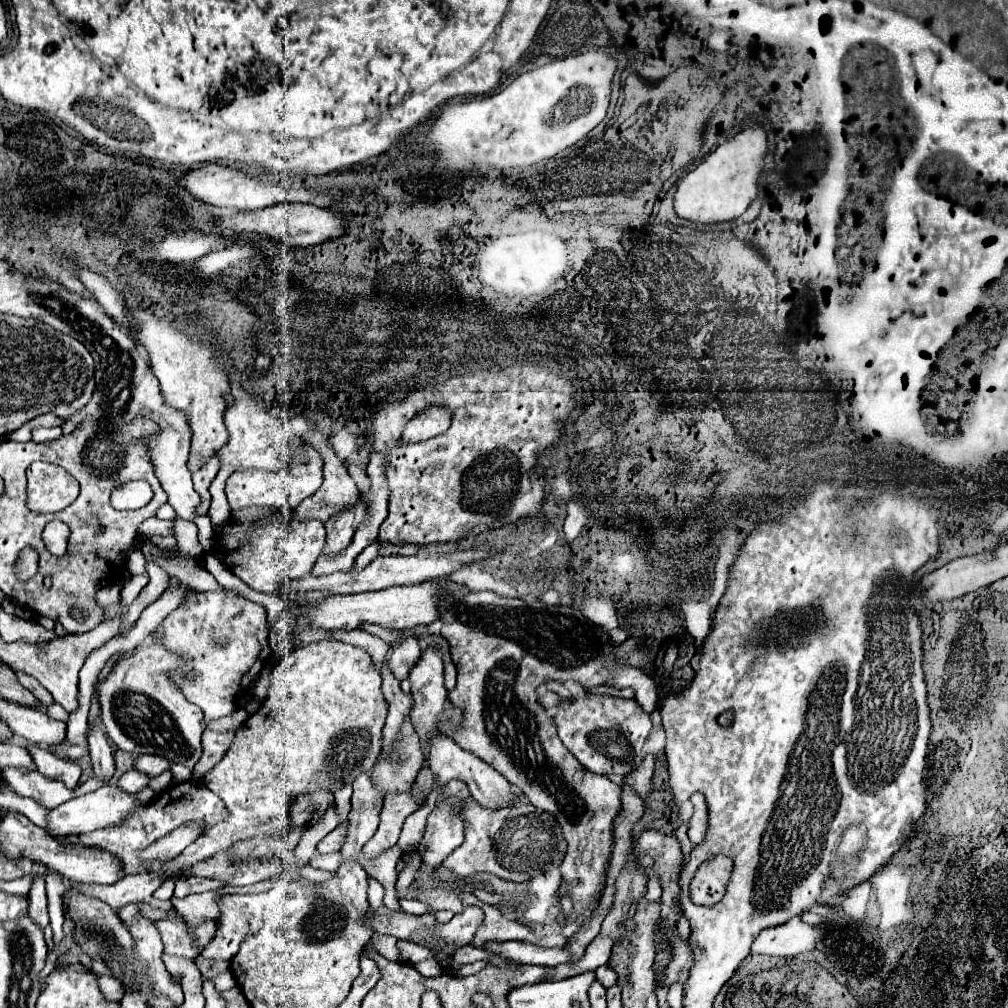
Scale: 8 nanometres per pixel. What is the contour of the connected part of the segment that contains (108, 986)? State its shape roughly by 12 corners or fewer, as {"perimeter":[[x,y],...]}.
{"perimeter":[[101,974],[97,982],[107,1000],[121,1001],[125,990],[116,978]]}

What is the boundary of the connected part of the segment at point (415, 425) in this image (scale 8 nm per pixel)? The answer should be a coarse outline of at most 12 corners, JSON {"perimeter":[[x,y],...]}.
{"perimeter":[[427,406],[405,426],[401,442],[417,443],[443,434],[449,414]]}

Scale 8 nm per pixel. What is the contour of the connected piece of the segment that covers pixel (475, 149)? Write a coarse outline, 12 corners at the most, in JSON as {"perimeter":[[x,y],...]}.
{"perimeter":[[615,48],[447,104],[439,172],[527,168],[603,122]]}

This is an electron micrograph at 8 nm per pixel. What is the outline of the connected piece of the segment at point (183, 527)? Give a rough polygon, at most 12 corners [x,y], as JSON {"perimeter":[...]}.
{"perimeter":[[177,518],[175,538],[180,552],[198,568],[203,548],[197,540],[197,526]]}

